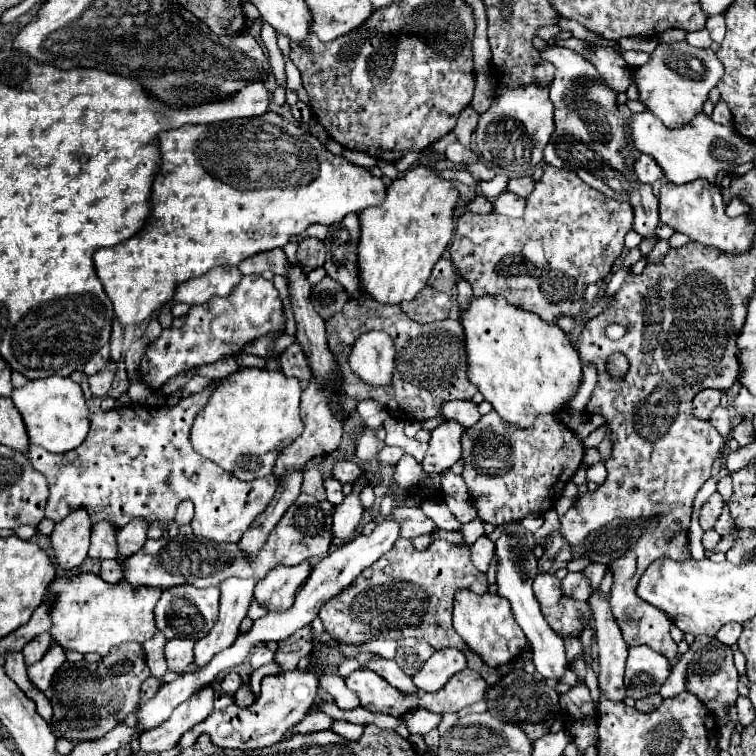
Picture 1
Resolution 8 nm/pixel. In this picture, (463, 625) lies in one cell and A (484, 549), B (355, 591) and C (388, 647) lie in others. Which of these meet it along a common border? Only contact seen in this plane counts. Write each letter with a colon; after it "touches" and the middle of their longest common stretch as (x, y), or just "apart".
A: apart
B: touches (459, 634)
C: apart

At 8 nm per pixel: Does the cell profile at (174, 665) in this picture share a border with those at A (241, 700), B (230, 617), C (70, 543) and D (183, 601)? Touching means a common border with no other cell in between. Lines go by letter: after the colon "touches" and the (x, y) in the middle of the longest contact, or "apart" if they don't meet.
A: apart
B: touches (193, 655)
C: apart
D: touches (182, 638)

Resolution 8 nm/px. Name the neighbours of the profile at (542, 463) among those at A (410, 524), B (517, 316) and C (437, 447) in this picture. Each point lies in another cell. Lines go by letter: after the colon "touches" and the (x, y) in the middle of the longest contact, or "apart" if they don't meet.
A: apart
B: touches (524, 427)
C: touches (461, 444)

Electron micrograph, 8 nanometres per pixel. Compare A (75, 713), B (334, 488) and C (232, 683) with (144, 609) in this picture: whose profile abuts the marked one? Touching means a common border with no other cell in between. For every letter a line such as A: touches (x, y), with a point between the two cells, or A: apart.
A: touches (119, 645)
B: apart
C: apart

